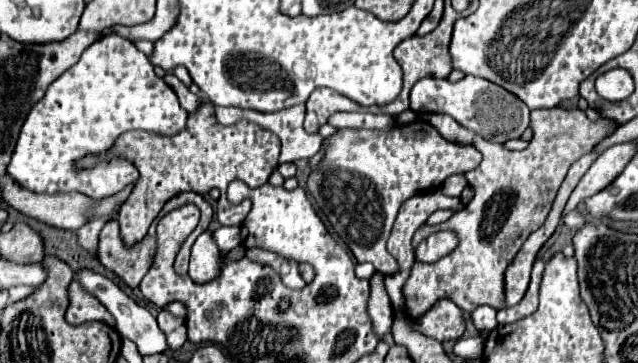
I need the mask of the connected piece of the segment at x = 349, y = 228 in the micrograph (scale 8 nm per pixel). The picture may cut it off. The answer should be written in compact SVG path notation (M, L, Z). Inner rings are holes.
M415 120L409 124L395 124L387 130L343 128L331 138L327 138L323 142L323 148L325 148L325 158L311 172L307 188L311 196L317 200L317 206L323 210L323 214L331 222L333 230L349 246L355 260L359 264L371 262L377 268L377 272L381 272L383 276L391 276L399 272L399 264L387 252L385 244L387 244L387 238L391 234L391 228L393 228L393 222L397 218L401 204L417 194L439 190L441 184L449 176L465 174L473 170L475 166L479 166L481 162L481 154L473 146L457 146L453 142L445 142L445 138L441 138L441 134L437 134L437 130L425 120Z

